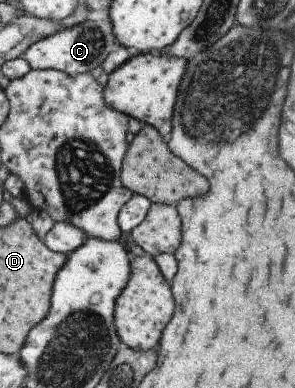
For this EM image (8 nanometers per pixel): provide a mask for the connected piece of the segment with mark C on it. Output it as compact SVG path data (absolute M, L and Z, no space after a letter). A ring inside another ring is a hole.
M86 20L84 23L37 41L20 58L28 61L31 69L60 70L74 75L82 72L88 73L92 69L102 66L104 60L115 50L117 45L118 41L115 38L110 20Z

